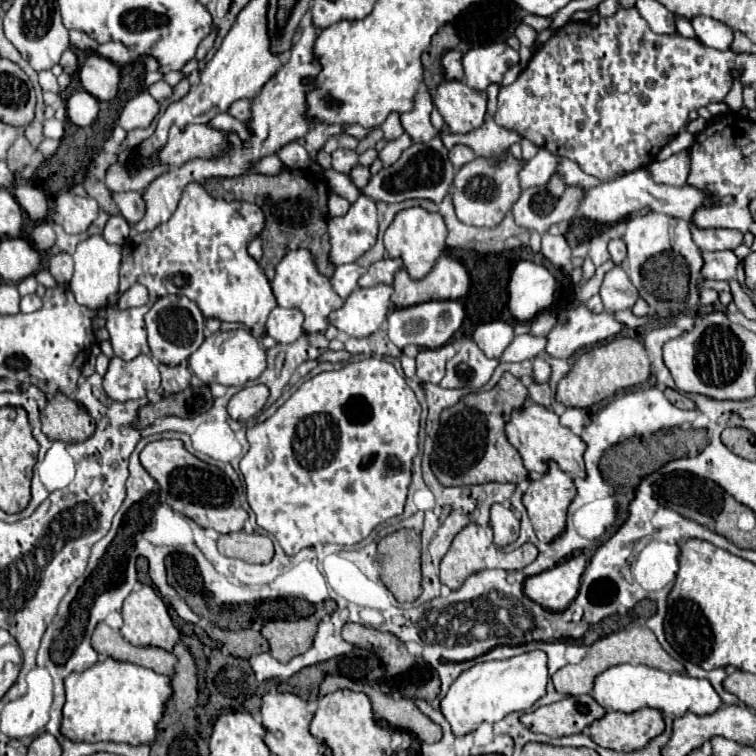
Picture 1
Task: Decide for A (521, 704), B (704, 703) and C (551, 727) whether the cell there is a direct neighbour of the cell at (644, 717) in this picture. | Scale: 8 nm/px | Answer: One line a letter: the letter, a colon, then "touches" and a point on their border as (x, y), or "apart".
A: apart
B: touches (636, 711)
C: touches (595, 720)

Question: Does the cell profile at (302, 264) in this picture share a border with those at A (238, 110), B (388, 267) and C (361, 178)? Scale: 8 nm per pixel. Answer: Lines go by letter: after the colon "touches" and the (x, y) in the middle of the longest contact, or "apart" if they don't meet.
A: apart
B: apart
C: apart

